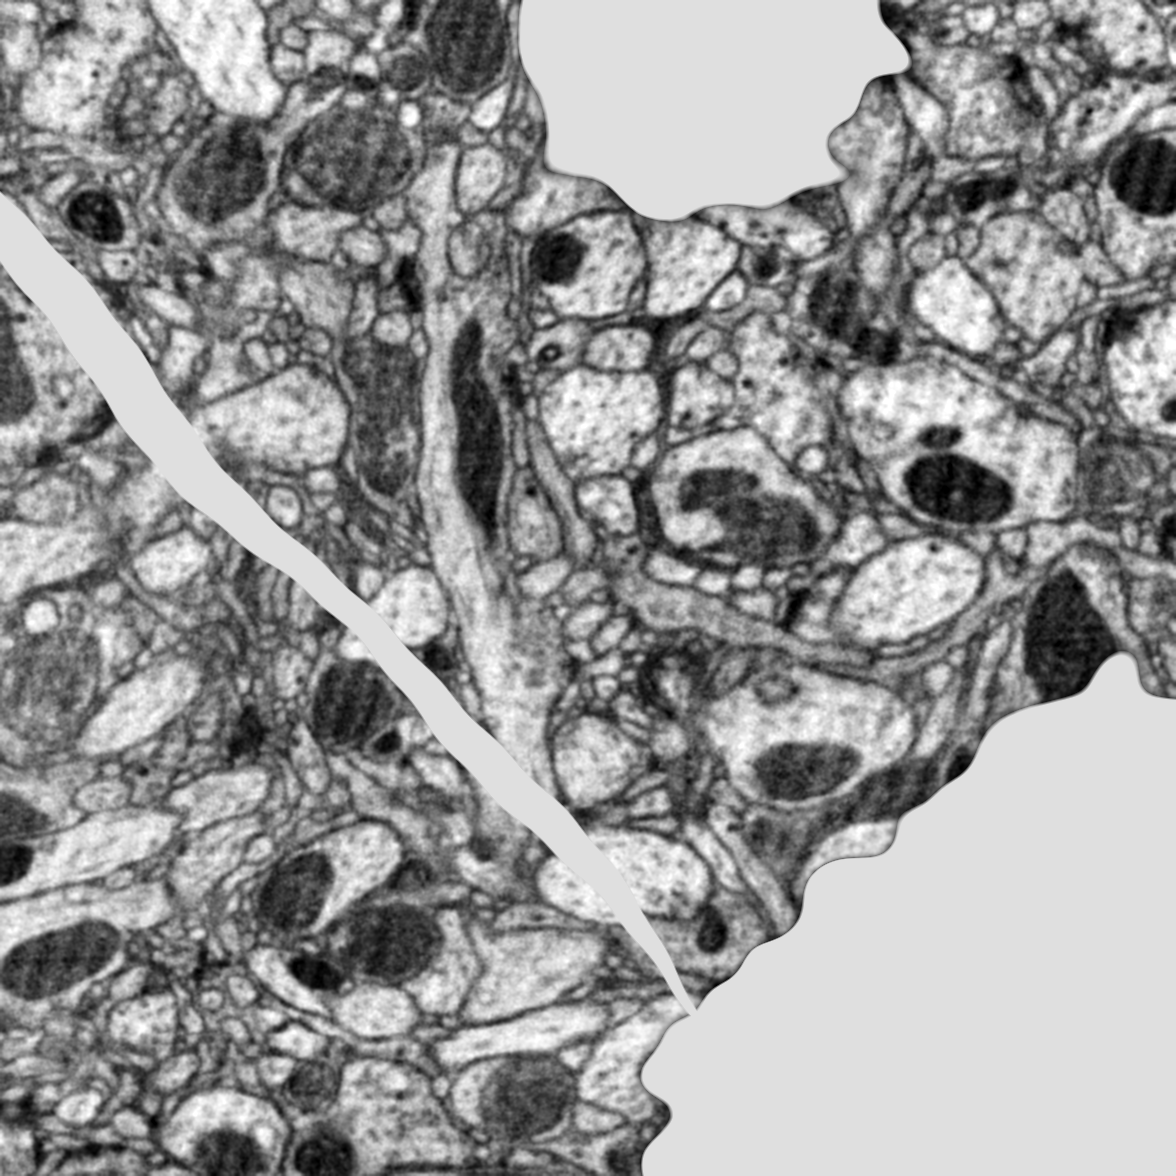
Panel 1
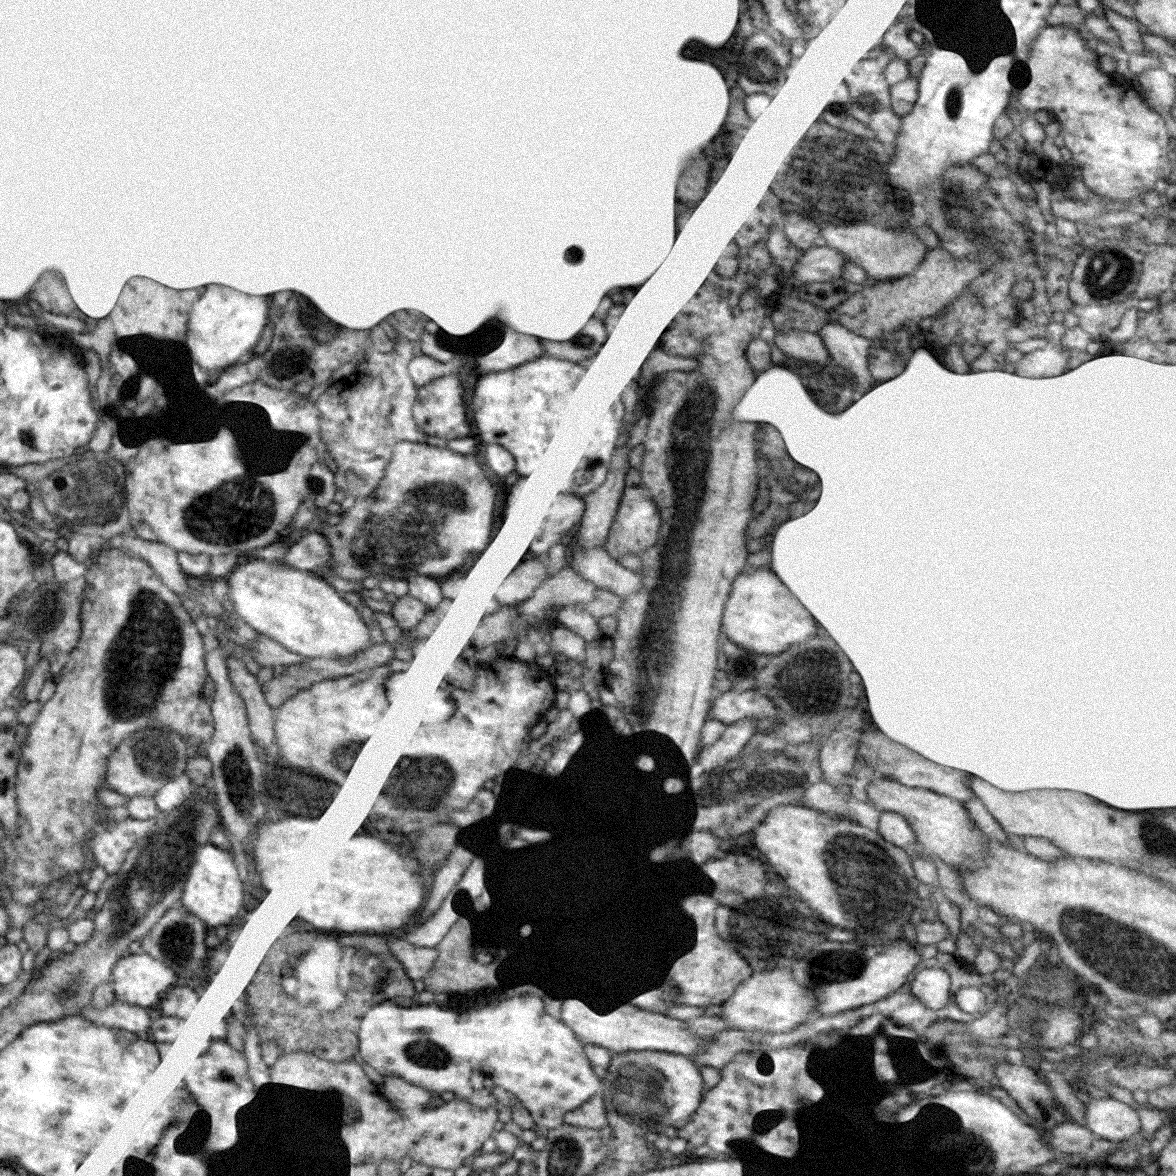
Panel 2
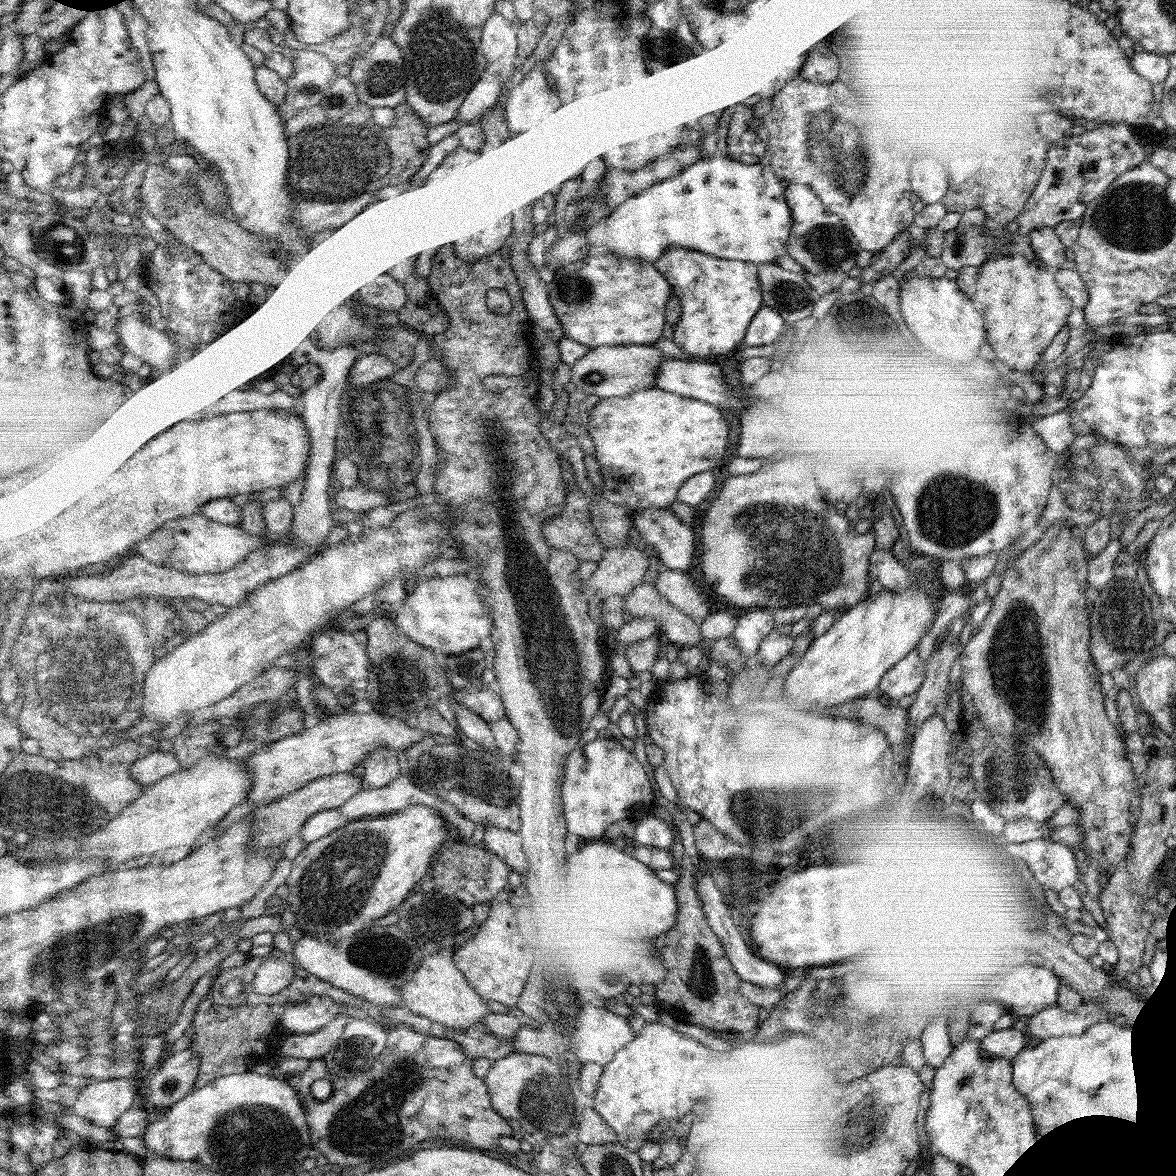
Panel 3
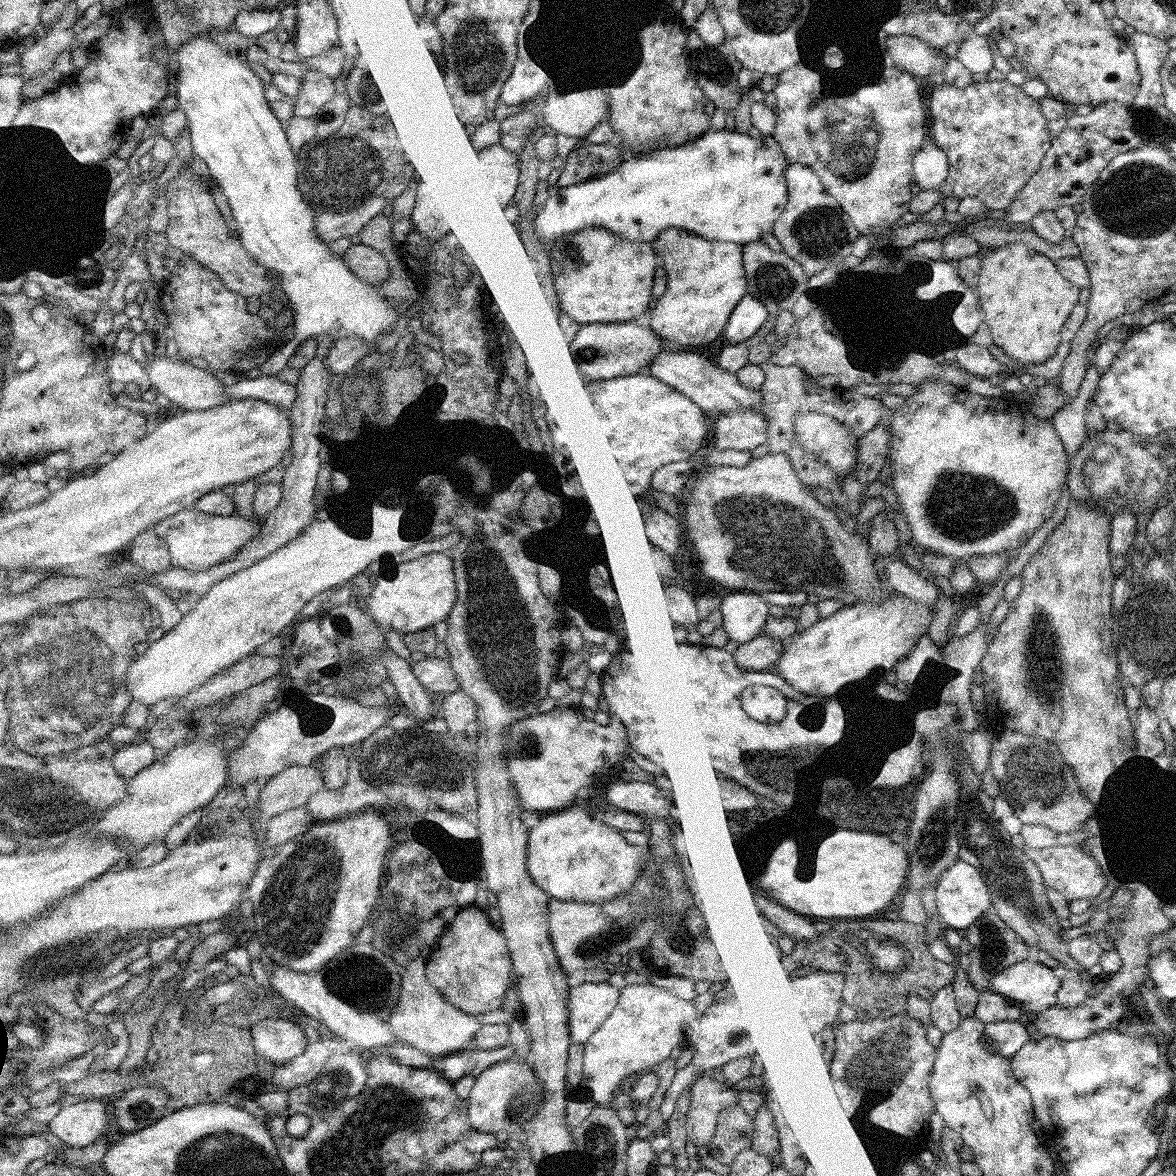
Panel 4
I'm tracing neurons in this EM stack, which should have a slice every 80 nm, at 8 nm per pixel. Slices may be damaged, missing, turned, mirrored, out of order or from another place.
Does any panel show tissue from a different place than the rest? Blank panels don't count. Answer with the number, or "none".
none

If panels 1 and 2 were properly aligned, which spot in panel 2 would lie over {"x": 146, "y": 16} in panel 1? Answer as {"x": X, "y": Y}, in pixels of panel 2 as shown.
{"x": 1036, "y": 62}

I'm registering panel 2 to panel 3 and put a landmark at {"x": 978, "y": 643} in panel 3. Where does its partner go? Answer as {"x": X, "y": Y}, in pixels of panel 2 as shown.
{"x": 190, "y": 627}

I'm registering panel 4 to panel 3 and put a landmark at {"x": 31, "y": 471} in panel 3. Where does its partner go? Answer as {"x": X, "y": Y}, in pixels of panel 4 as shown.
{"x": 43, "y": 507}

